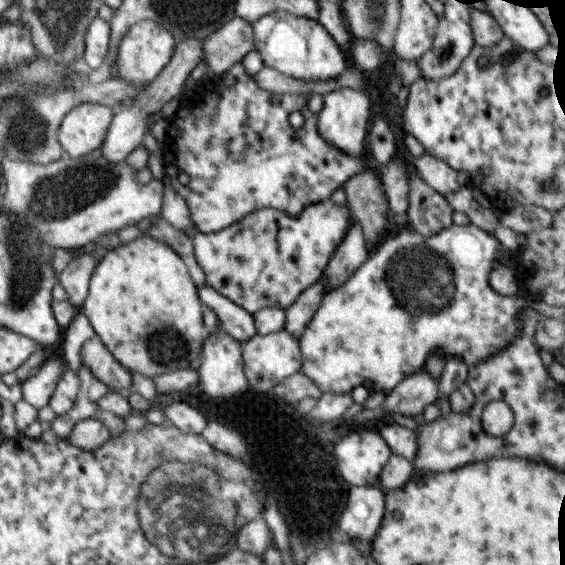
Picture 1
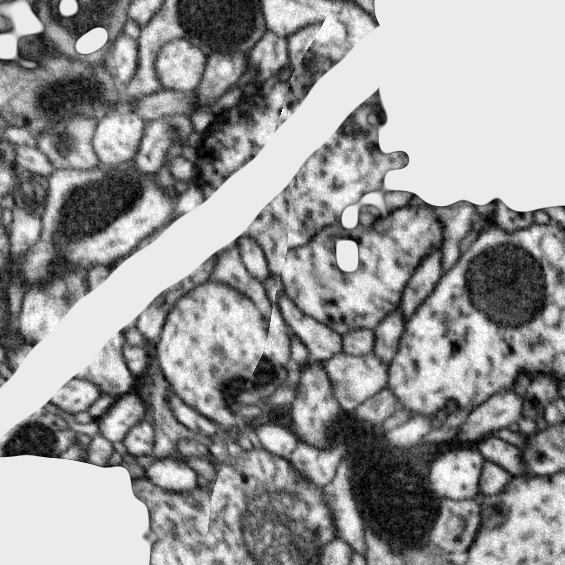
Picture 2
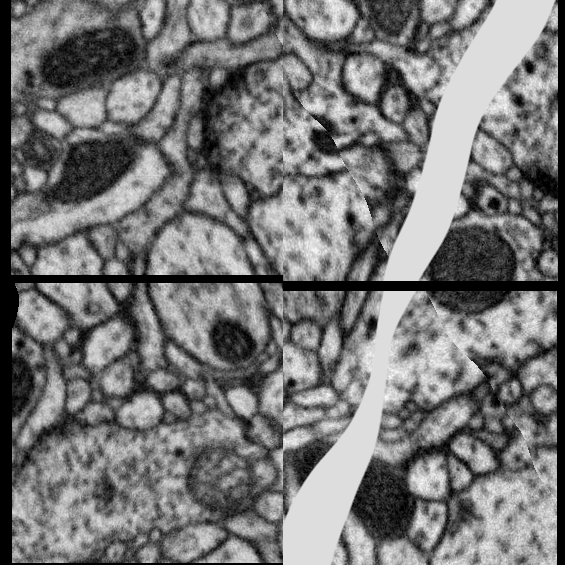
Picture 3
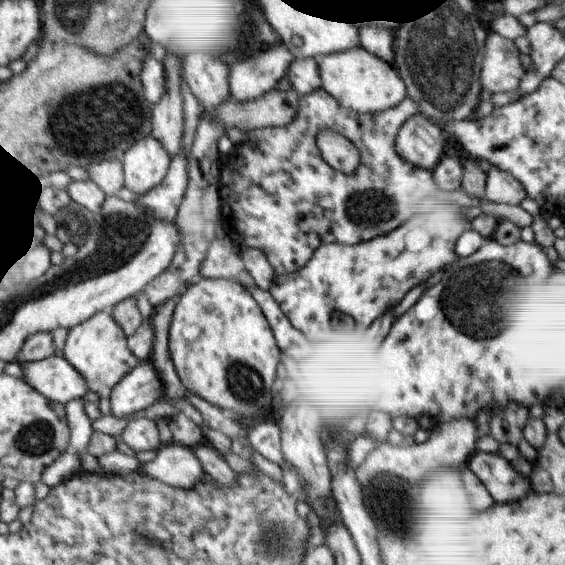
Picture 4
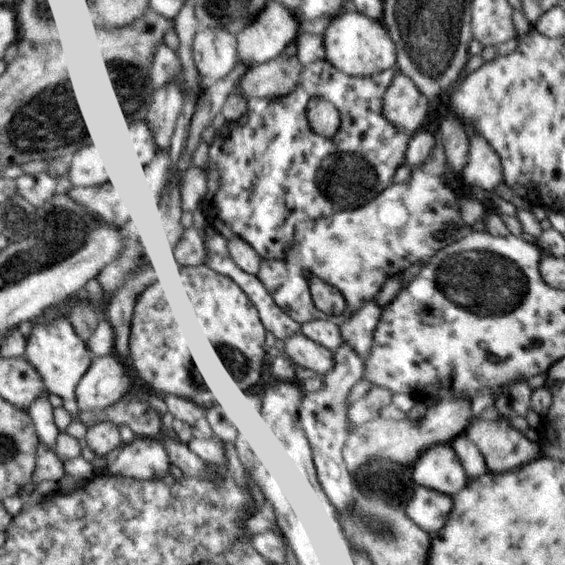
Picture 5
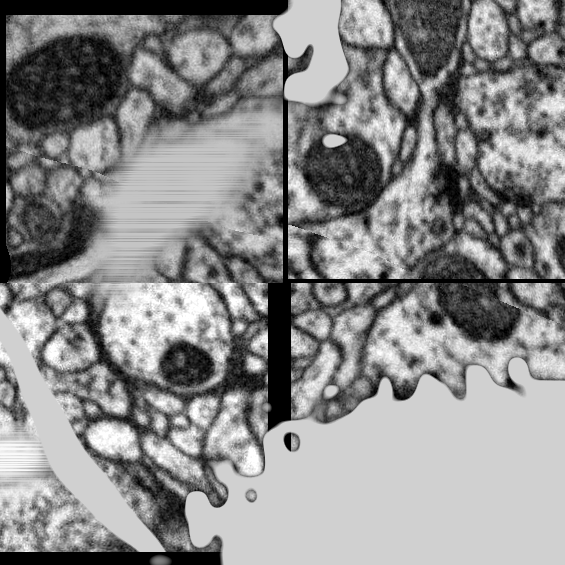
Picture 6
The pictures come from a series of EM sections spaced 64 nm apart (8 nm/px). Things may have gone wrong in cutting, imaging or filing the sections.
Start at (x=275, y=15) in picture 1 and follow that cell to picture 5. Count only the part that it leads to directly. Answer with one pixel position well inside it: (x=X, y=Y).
(x=356, y=45)

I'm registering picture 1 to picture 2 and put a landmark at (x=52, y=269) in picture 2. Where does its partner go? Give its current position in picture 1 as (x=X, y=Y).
(x=12, y=254)

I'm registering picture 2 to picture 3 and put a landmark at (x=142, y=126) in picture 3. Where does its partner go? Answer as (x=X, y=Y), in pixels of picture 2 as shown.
(x=132, y=167)

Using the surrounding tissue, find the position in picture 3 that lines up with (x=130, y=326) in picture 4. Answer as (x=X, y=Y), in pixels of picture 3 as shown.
(x=107, y=260)

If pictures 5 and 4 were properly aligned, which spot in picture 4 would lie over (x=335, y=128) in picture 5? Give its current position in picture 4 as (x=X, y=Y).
(x=355, y=162)

